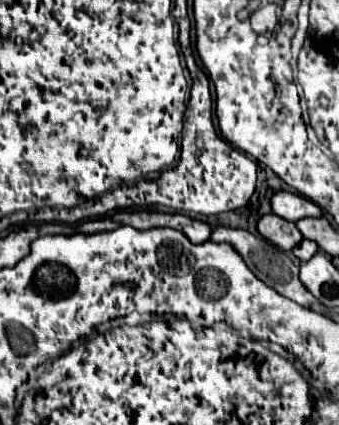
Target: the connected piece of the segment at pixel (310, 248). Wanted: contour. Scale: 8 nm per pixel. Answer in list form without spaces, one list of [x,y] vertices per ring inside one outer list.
[[[301,240],[301,242],[299,242],[299,246],[293,250],[293,254],[295,254],[301,262],[309,260],[315,252],[317,252],[317,244],[315,244],[315,242],[311,242],[311,240]]]

